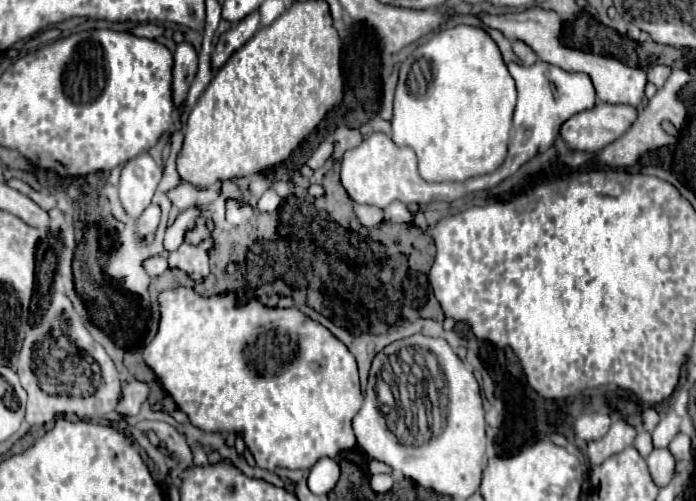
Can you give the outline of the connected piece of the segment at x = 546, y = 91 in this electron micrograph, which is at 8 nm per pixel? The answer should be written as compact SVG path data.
M535 63L531 67L511 67L511 75L517 83L517 107L515 117L535 115L535 117L551 117L553 133L557 133L557 127L561 121L567 121L571 115L591 109L595 103L595 89L591 79L585 73L567 73L561 67L549 65L549 63Z

